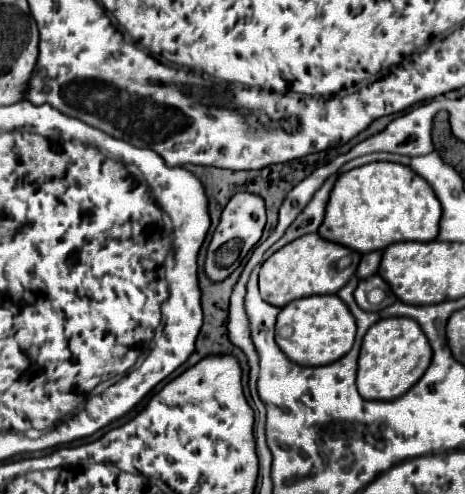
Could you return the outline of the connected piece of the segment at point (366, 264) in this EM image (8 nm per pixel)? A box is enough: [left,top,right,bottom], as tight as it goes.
[355,252,381,280]

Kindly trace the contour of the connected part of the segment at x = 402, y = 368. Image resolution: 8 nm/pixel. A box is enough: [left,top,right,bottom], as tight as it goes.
[357,318,431,400]

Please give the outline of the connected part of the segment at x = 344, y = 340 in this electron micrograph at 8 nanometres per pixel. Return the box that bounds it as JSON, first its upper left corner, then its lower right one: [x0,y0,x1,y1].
[275,296,355,366]

